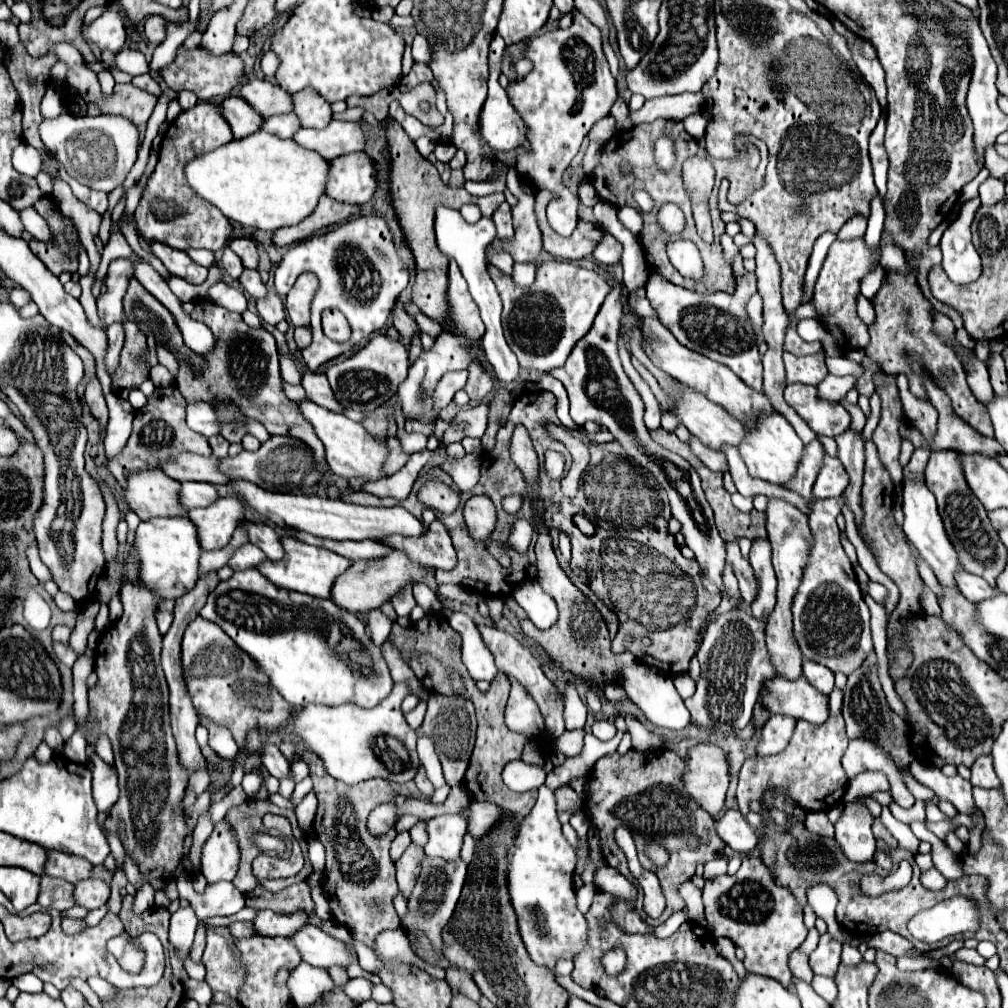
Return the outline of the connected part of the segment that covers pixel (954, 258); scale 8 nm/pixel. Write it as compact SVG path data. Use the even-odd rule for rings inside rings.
M972 199L964 203L958 211L958 217L948 225L940 241L944 255L942 269L946 271L948 279L956 285L972 283L982 273L980 255L976 253L970 241L970 225L978 207L980 207L980 199Z

